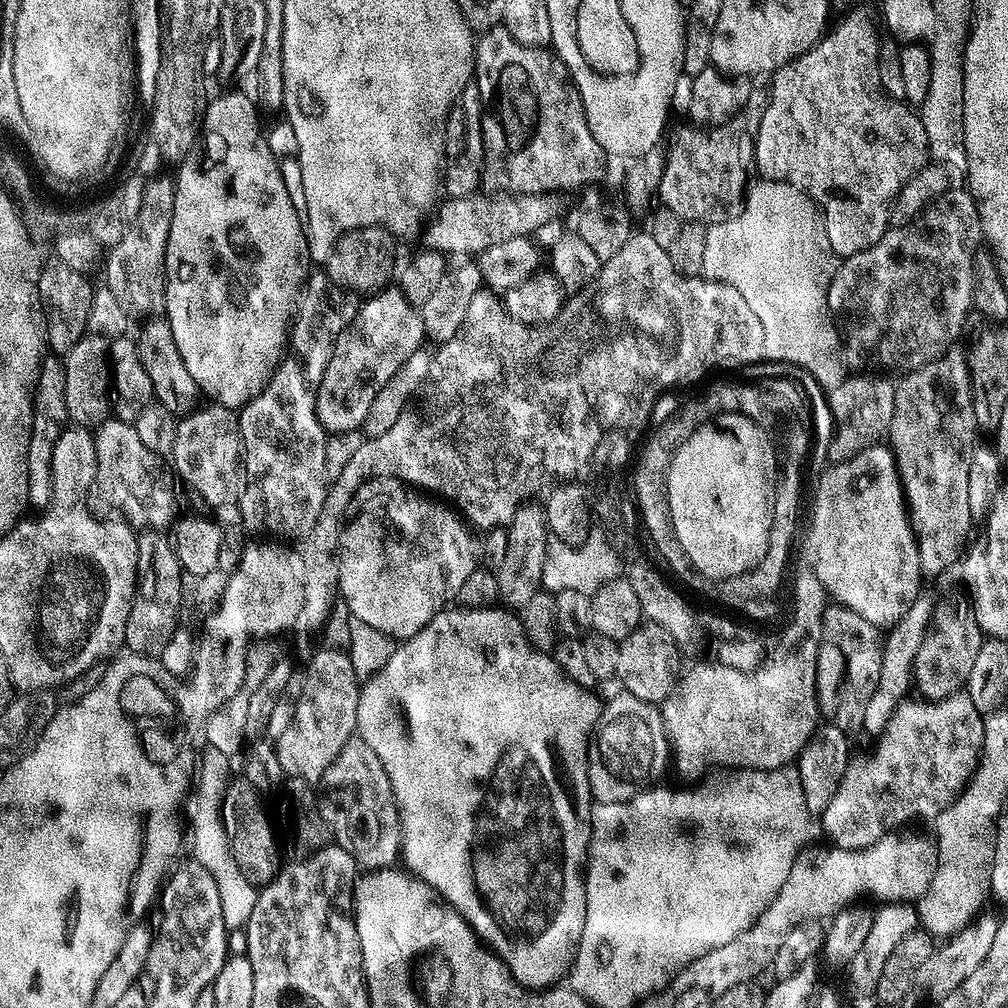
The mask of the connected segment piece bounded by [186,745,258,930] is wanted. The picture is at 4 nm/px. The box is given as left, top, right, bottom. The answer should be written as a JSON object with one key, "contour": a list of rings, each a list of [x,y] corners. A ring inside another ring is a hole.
{"contour":[[[205,745],[201,756],[198,756],[196,766],[196,779],[198,784],[193,785],[186,802],[186,812],[192,818],[192,856],[197,865],[205,868],[214,878],[218,886],[218,898],[222,900],[222,918],[224,927],[231,929],[243,929],[250,918],[250,910],[254,910],[254,902],[258,895],[257,885],[251,884],[238,870],[238,866],[232,857],[229,837],[224,836],[225,821],[223,815],[224,792],[230,782],[231,759],[218,749]]]}

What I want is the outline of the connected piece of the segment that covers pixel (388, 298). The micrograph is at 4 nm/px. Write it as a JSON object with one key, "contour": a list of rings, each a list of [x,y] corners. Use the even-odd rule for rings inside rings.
{"contour":[[[399,290],[388,291],[369,295],[360,313],[351,317],[348,327],[332,345],[328,365],[316,386],[316,418],[325,433],[357,431],[363,425],[374,394],[394,378],[409,354],[421,347],[424,335],[419,311]]]}

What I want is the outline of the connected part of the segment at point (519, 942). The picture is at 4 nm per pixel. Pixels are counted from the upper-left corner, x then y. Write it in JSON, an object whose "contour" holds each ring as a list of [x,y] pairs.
{"contour":[[[485,606],[483,608],[467,608],[465,610],[445,610],[437,614],[434,619],[426,625],[421,632],[414,634],[410,639],[397,643],[394,654],[390,654],[390,662],[386,662],[384,666],[373,676],[367,677],[359,685],[356,693],[356,726],[355,731],[358,733],[359,739],[364,741],[366,746],[370,746],[370,750],[378,758],[378,762],[382,766],[382,770],[388,779],[388,787],[394,793],[394,808],[400,811],[400,824],[398,820],[398,856],[402,861],[403,867],[415,879],[421,880],[432,889],[433,893],[447,907],[453,908],[461,919],[465,921],[472,928],[472,931],[480,938],[481,941],[491,951],[499,956],[500,961],[508,968],[508,973],[511,974],[513,980],[525,990],[548,990],[557,983],[555,981],[563,972],[569,971],[570,965],[574,959],[574,949],[576,941],[580,939],[581,928],[584,925],[584,914],[586,912],[586,902],[584,901],[584,878],[582,869],[586,864],[586,824],[580,821],[580,816],[576,813],[576,804],[572,801],[572,780],[576,780],[585,775],[586,772],[586,753],[588,750],[588,742],[592,738],[593,729],[596,726],[597,720],[600,718],[602,711],[602,700],[599,700],[592,692],[587,692],[584,689],[583,683],[577,682],[571,676],[566,676],[564,671],[556,665],[555,659],[547,652],[540,652],[537,648],[532,647],[532,643],[524,636],[524,627],[520,625],[519,619],[515,615],[512,616],[508,612],[503,612],[497,606]]]}

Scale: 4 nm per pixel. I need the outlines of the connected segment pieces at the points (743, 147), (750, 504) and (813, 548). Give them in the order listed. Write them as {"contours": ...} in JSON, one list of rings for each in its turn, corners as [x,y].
{"contours":[[[[753,90],[748,95],[748,101],[726,123],[714,124],[711,127],[687,126],[688,128],[678,129],[669,138],[668,148],[666,147],[666,151],[663,153],[664,169],[658,189],[659,203],[663,207],[674,210],[674,214],[678,214],[681,221],[684,222],[699,222],[705,226],[711,226],[729,219],[741,207],[746,189],[749,187],[748,168],[750,172],[754,164],[756,135],[769,99],[769,93]]],[[[741,411],[721,412],[704,424],[699,425],[698,428],[694,429],[690,436],[680,444],[673,454],[672,465],[669,468],[669,508],[670,518],[673,519],[674,534],[678,536],[678,540],[682,544],[682,550],[686,552],[686,558],[689,559],[693,569],[695,569],[700,576],[709,576],[709,581],[712,582],[725,580],[731,576],[737,576],[738,574],[747,572],[749,567],[755,565],[757,559],[764,555],[766,534],[772,525],[773,513],[770,508],[764,508],[764,453],[770,453],[772,448],[767,444],[768,440],[764,437],[763,430],[756,428],[756,426],[758,426],[757,421],[751,416],[743,414]]],[[[877,442],[854,458],[828,467],[832,468],[826,469],[816,484],[812,525],[808,528],[808,541],[804,544],[804,556],[812,567],[809,568],[811,575],[816,577],[831,599],[832,596],[836,599],[833,601],[839,607],[850,609],[877,630],[891,630],[921,595],[922,583],[916,536],[906,515],[906,501],[891,447]]]]}

